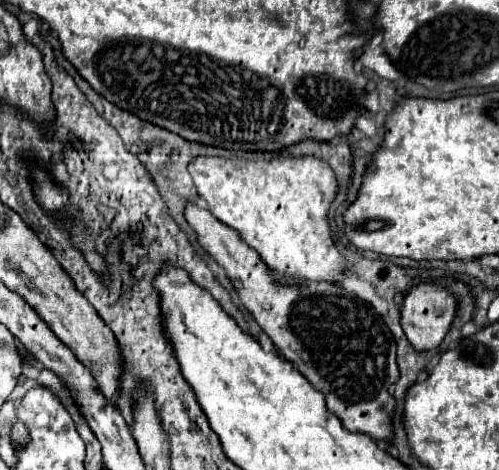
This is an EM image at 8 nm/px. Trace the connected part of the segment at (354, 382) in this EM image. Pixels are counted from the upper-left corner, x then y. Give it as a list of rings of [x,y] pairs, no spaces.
[[[186,202],[184,208],[186,222],[198,234],[200,246],[224,268],[230,282],[234,284],[242,304],[246,310],[258,320],[262,330],[272,338],[280,354],[290,360],[296,370],[324,394],[328,410],[332,410],[348,430],[362,432],[378,442],[386,442],[390,432],[390,418],[392,418],[392,396],[390,388],[398,380],[398,364],[396,364],[396,340],[386,326],[384,318],[376,312],[376,308],[362,300],[360,296],[344,290],[340,284],[334,282],[318,282],[318,280],[290,280],[286,276],[274,274],[260,258],[256,250],[252,250],[242,236],[212,216],[210,210],[200,208],[196,202]]]

